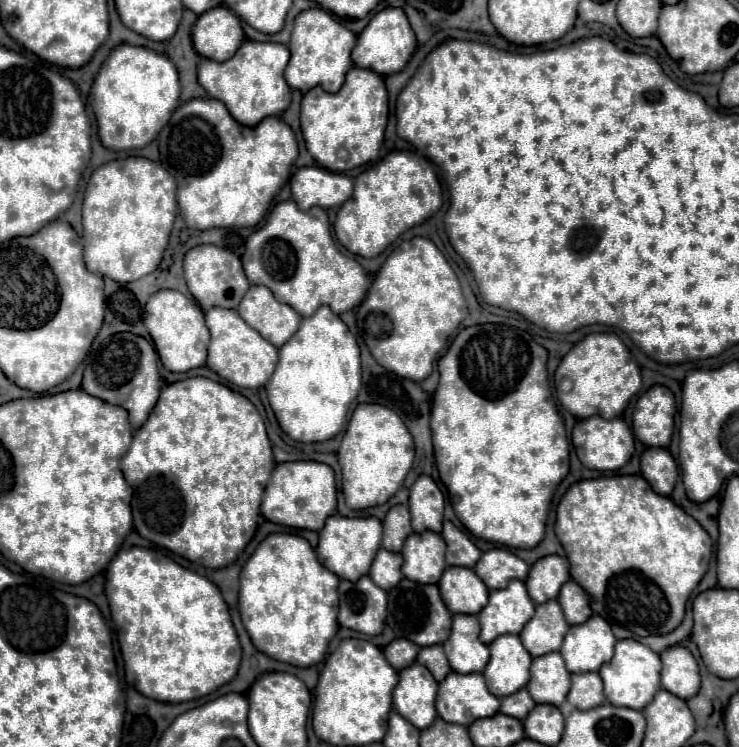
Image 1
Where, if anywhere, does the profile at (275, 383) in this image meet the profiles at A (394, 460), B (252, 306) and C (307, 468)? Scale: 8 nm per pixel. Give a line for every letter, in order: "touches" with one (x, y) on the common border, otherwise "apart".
A: touches (348, 419)
B: touches (291, 336)
C: apart

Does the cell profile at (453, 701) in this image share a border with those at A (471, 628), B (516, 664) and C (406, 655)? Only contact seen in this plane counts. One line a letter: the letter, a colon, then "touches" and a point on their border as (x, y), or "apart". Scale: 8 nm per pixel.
A: touches (466, 672)
B: touches (488, 688)
C: apart

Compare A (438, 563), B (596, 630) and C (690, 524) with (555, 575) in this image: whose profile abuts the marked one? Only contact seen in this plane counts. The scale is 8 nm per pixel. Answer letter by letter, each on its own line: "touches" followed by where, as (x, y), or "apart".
A: apart
B: apart
C: touches (568, 566)

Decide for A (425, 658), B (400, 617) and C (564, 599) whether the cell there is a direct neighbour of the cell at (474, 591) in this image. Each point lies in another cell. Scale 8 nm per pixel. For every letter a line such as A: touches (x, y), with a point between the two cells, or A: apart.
A: apart
B: touches (443, 599)
C: apart

